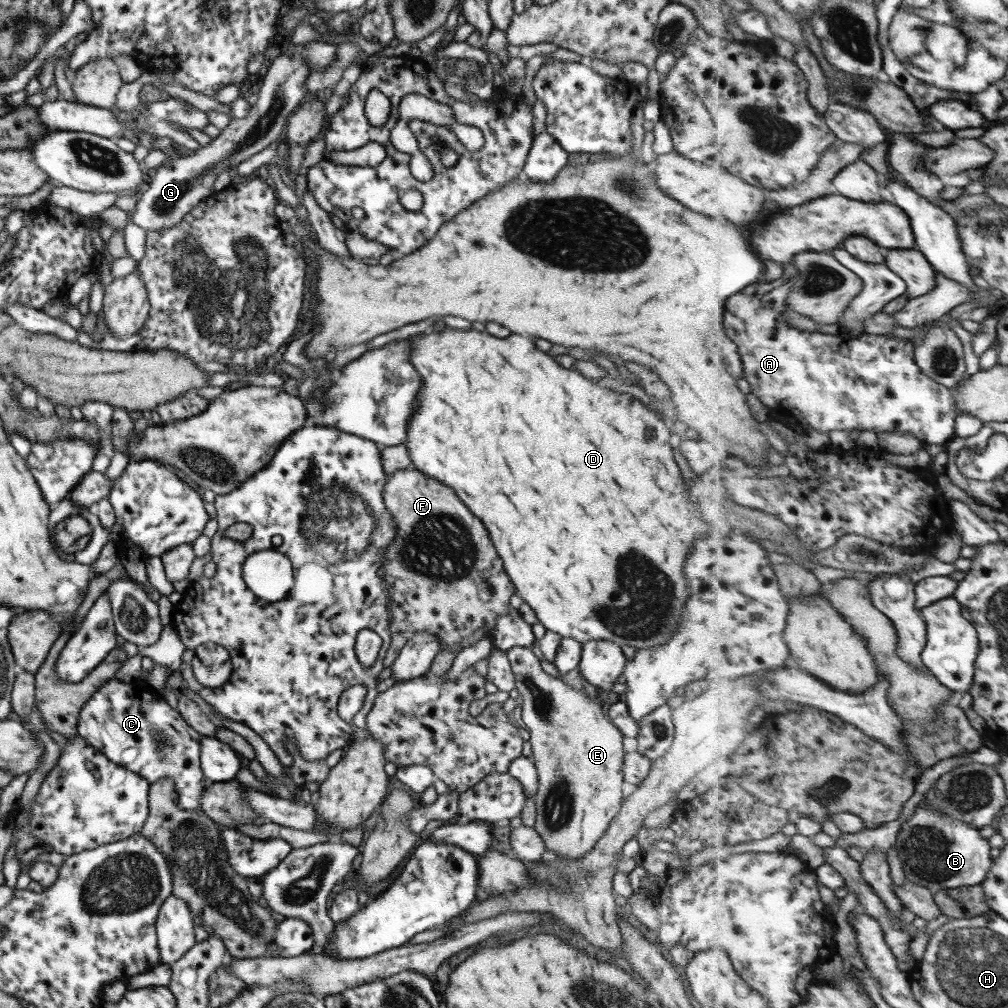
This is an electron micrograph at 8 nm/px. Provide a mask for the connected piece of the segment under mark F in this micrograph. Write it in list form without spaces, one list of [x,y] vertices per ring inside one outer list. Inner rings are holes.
[[[414,468],[398,470],[388,475],[385,483],[383,483],[383,493],[381,493],[381,496],[385,508],[387,508],[389,514],[392,515],[393,526],[395,526],[395,535],[393,535],[391,543],[385,547],[385,551],[383,551],[383,561],[381,561],[379,569],[377,569],[377,574],[381,576],[381,580],[383,580],[383,584],[385,584],[385,590],[387,594],[389,594],[388,604],[386,604],[391,616],[389,626],[393,626],[395,632],[399,632],[403,637],[408,637],[413,634],[413,632],[429,632],[429,634],[437,636],[440,644],[439,650],[455,648],[455,652],[457,653],[461,652],[461,649],[465,648],[465,646],[475,644],[475,642],[481,640],[481,638],[488,638],[489,630],[492,630],[493,626],[495,626],[497,616],[503,616],[503,614],[513,612],[509,605],[509,597],[515,594],[515,589],[513,583],[511,583],[509,577],[503,570],[501,559],[495,552],[495,549],[493,549],[490,536],[485,526],[483,526],[483,523],[459,500],[459,497],[453,492],[452,488],[441,484],[441,482],[437,482],[435,479],[428,478]]]

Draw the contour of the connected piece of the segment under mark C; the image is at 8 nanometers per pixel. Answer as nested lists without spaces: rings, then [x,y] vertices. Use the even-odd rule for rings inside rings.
[[[114,678],[106,680],[83,703],[75,731],[107,760],[141,776],[148,784],[169,776],[179,794],[179,806],[185,811],[200,812],[201,794],[212,783],[199,767],[201,735],[189,727],[176,708],[161,699],[145,680],[135,679],[132,684]]]

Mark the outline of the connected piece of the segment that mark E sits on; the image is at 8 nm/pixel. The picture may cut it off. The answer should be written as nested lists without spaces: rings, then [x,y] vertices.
[[[513,646],[505,653],[516,680],[515,690],[518,690],[518,720],[529,733],[528,741],[536,770],[537,784],[533,800],[537,816],[532,828],[541,836],[545,850],[563,859],[577,859],[601,839],[621,806],[621,784],[624,781],[621,772],[624,753],[621,746],[624,736],[609,722],[598,698],[591,700],[582,689],[573,689],[561,679],[545,674],[529,647]]]

